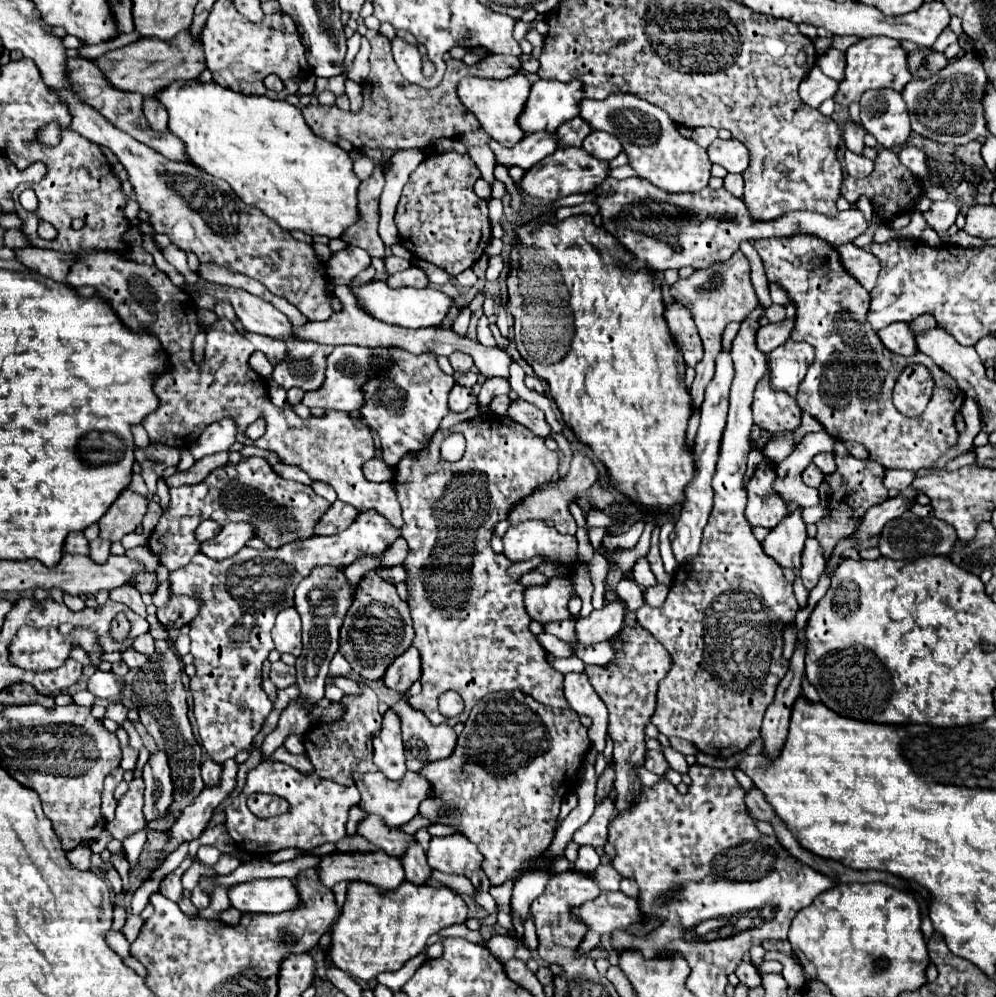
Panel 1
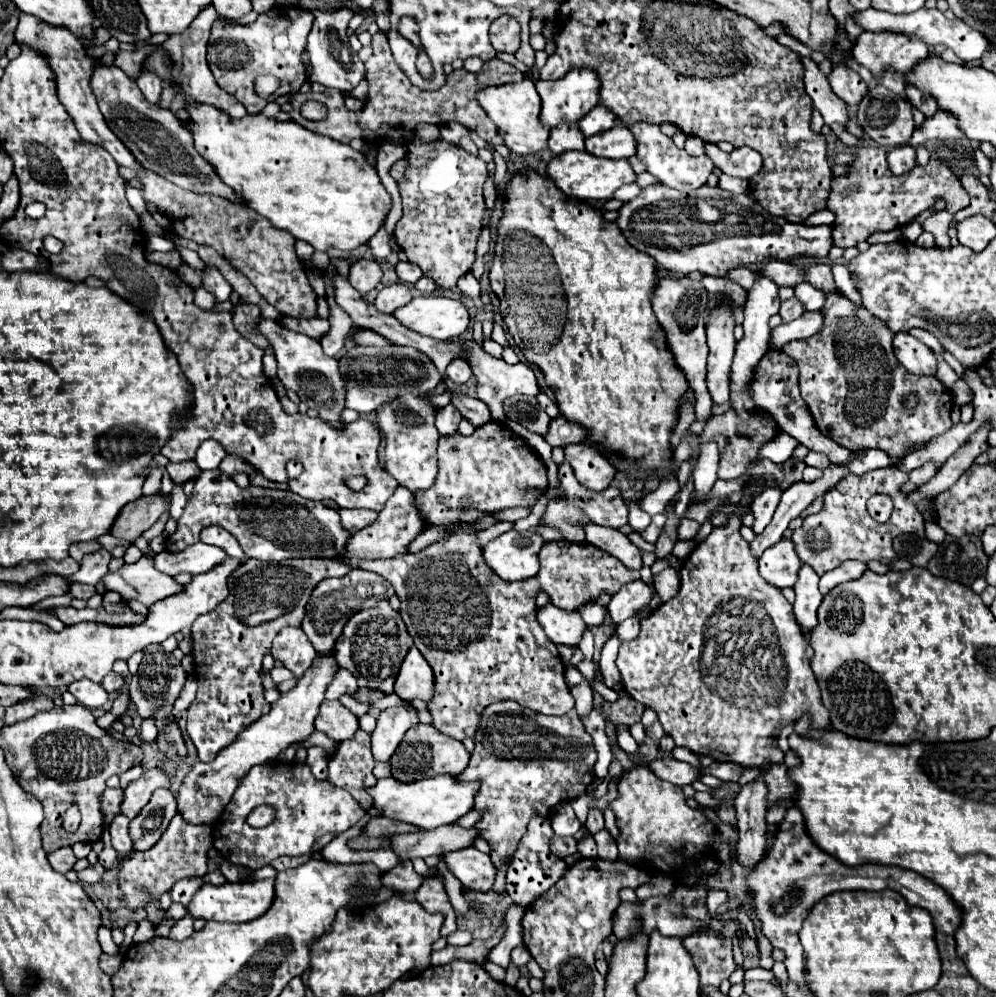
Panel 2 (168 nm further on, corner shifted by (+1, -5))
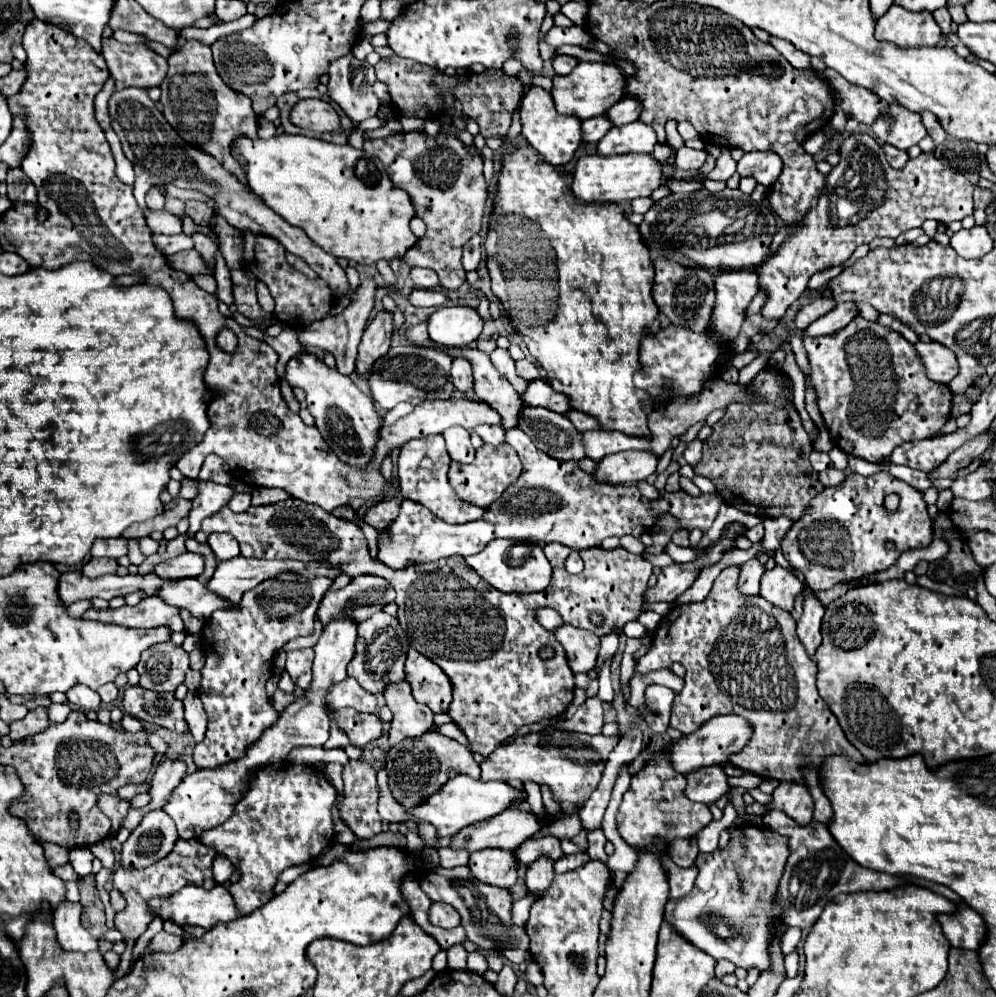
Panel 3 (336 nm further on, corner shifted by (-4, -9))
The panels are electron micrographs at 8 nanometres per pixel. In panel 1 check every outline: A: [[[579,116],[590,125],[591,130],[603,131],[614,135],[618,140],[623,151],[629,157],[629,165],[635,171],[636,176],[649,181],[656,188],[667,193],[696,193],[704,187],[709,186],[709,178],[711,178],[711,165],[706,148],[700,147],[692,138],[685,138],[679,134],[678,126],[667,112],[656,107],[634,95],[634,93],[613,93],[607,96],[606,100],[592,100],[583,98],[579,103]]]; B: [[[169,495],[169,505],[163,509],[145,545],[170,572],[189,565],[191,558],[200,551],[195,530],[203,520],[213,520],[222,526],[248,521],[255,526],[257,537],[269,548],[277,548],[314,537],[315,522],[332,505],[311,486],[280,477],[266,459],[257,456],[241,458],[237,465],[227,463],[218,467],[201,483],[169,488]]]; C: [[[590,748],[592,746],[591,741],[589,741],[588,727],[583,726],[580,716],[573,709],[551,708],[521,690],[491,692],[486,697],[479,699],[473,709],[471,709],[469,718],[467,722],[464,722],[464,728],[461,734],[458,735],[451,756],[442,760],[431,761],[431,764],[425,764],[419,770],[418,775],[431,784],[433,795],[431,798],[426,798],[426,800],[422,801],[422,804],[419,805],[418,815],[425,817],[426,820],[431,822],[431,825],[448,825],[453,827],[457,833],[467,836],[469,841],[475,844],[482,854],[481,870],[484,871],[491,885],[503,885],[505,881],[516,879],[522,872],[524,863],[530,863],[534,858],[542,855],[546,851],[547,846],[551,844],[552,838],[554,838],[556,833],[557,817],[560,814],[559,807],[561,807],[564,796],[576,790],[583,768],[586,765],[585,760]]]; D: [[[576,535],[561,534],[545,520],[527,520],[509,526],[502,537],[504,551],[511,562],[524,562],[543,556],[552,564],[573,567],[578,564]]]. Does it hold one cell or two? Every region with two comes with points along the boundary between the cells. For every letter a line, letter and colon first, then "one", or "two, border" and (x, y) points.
A: one
B: one
C: one
D: one

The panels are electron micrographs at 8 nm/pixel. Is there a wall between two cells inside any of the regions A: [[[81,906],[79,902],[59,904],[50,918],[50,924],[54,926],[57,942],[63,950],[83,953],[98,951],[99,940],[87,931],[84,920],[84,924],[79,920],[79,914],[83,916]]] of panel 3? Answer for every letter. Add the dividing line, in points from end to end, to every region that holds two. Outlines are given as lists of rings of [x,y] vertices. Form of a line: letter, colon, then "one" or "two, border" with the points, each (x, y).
A: one

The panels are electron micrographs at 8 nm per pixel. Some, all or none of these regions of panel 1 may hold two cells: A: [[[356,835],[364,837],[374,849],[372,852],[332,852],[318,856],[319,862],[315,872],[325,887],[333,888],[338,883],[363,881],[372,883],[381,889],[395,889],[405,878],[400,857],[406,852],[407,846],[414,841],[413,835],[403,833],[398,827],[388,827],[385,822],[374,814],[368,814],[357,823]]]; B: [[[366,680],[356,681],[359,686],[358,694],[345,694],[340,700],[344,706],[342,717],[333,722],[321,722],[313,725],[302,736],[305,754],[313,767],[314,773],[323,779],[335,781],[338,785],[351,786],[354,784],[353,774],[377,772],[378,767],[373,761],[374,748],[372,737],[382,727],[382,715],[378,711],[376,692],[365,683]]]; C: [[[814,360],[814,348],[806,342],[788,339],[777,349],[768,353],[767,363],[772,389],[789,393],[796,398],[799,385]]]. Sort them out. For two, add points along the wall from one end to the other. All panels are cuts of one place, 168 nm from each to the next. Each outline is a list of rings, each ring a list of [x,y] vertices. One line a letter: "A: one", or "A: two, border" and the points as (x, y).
A: two, border (374, 848), (381, 849), (399, 858)
B: one
C: one

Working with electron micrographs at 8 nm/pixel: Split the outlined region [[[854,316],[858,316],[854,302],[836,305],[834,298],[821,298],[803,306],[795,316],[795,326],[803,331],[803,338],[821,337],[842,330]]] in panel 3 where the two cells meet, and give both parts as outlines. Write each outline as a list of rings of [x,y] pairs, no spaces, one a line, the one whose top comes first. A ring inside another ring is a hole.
[[[819,297],[817,300],[807,304],[807,306],[803,306],[799,312],[797,312],[795,316],[795,326],[798,330],[803,330],[809,326],[810,322],[814,322],[820,316],[824,316],[827,314],[834,306],[836,302],[834,302],[834,298],[821,298]]]
[[[842,302],[842,304],[835,305],[824,316],[810,322],[809,326],[802,330],[802,336],[803,338],[816,339],[816,337],[835,334],[847,326],[854,316],[858,316],[854,302]]]

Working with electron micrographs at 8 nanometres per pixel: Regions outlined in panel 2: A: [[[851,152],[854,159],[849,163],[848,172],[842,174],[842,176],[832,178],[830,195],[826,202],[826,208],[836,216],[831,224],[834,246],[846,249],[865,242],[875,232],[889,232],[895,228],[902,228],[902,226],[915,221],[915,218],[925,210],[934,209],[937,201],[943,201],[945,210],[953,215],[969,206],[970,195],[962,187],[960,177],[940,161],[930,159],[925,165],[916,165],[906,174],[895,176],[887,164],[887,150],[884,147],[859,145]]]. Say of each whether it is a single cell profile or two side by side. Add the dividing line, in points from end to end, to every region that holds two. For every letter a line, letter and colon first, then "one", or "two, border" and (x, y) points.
A: one

